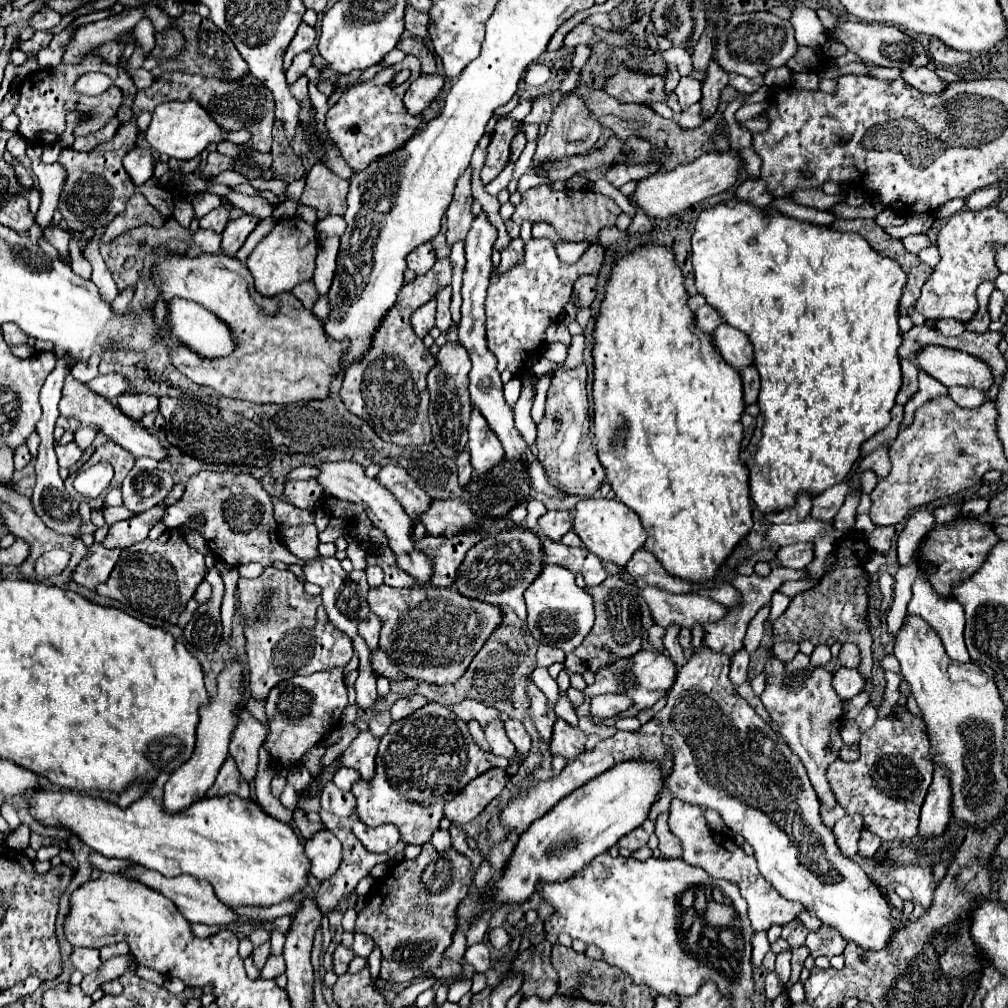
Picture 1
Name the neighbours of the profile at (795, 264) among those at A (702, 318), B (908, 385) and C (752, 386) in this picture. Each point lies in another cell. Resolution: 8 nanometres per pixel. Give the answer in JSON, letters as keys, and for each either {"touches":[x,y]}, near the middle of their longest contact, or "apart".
{"A":{"touches":[717,310]},"B":{"touches":[901,380]},"C":{"touches":[760,381]}}

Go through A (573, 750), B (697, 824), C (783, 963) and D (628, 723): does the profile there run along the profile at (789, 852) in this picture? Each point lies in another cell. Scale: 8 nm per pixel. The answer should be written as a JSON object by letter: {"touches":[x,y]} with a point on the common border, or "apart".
{"A":{"touches":[575,757]},"B":{"touches":[773,886]},"C":"apart","D":{"touches":[631,731]}}

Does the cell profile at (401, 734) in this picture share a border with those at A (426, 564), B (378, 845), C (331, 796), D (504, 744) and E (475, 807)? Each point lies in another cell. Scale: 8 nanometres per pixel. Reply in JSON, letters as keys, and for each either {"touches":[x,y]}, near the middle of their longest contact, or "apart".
{"A":"apart","B":{"touches":[380,825]},"C":{"touches":[355,802]},"D":{"touches":[500,755]},"E":{"touches":[468,783]}}

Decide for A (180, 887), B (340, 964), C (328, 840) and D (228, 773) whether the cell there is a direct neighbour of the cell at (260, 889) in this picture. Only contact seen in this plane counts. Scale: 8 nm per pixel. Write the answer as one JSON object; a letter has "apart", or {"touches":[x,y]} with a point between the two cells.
{"A":{"touches":[189,875]},"B":"apart","C":{"touches":[307,858]},"D":{"touches":[227,794]}}

